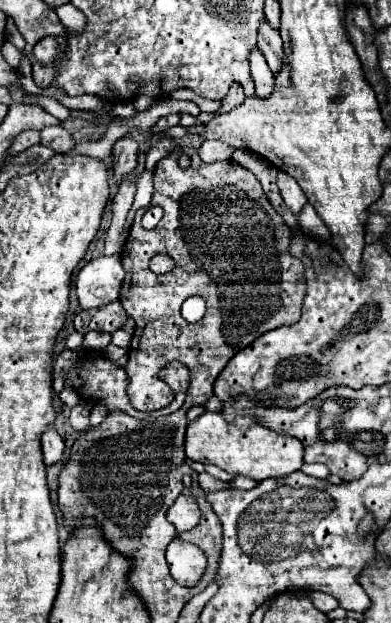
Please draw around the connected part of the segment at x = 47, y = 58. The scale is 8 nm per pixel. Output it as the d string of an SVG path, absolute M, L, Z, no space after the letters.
M53 37L41 39L41 41L37 43L37 47L35 47L35 57L37 57L37 61L41 61L41 63L57 61L55 57L61 55L61 51L57 49L57 45L59 45L59 43L57 43Z

